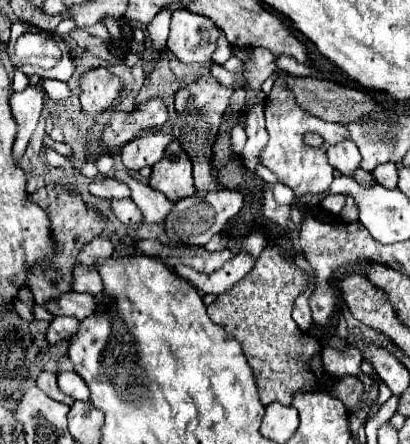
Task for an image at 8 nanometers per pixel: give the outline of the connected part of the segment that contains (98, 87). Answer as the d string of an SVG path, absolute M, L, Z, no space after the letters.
M100 67L100 69L88 71L82 77L82 93L80 93L80 103L84 113L104 111L118 97L120 87L122 87L122 81L114 77L108 69Z

